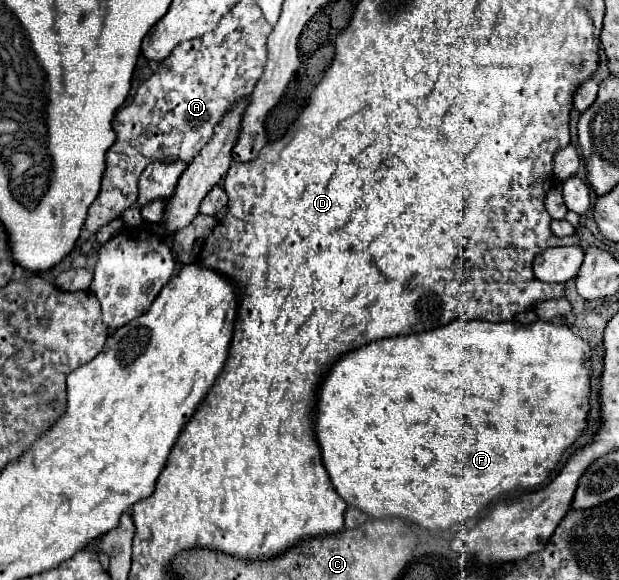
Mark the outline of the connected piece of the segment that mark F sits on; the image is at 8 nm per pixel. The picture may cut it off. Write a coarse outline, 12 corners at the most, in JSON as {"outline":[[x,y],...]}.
{"outline":[[566,324],[344,352],[314,436],[372,518],[546,482],[590,410]]}

